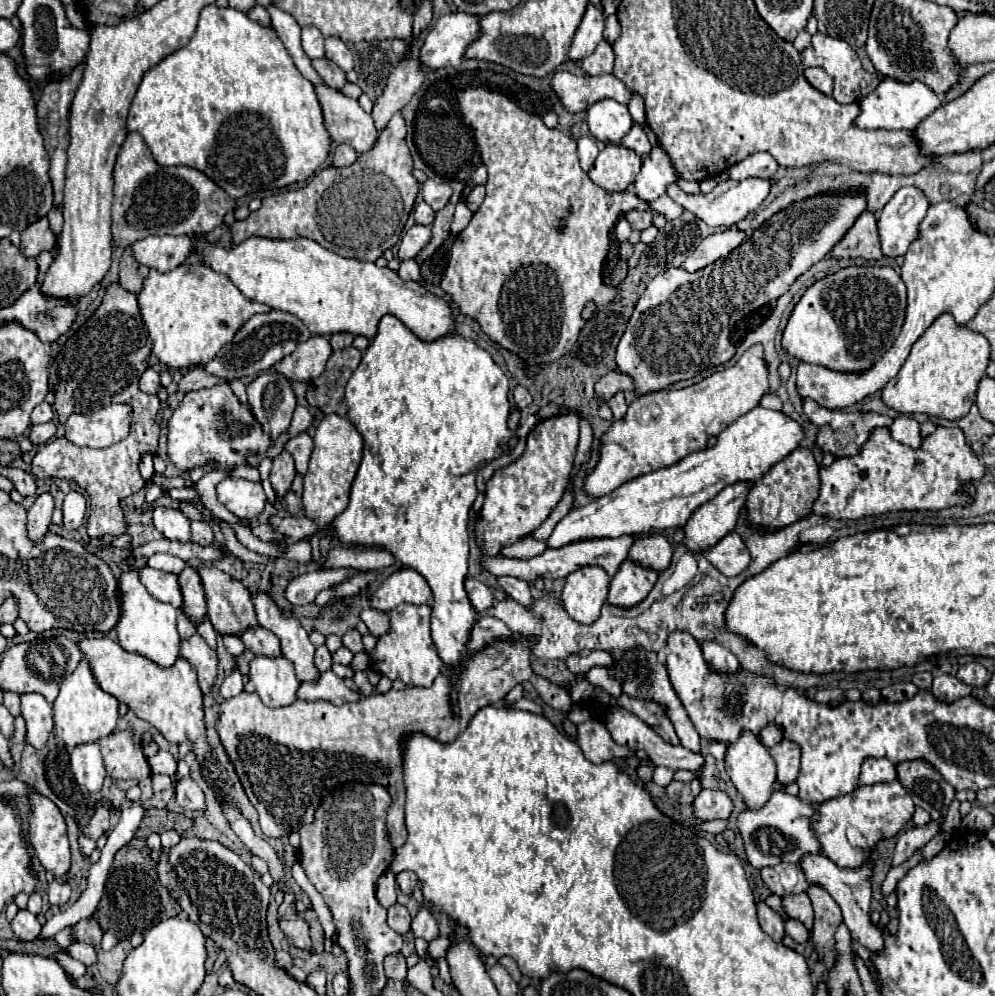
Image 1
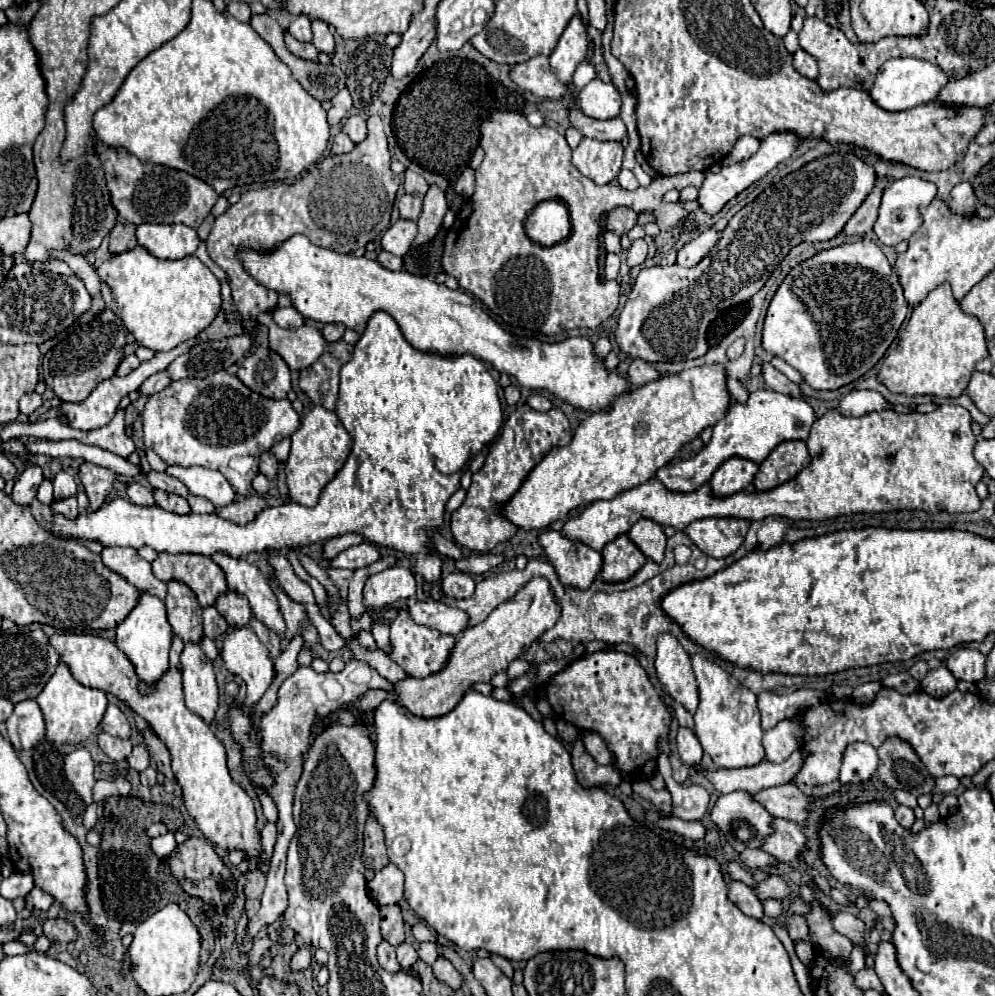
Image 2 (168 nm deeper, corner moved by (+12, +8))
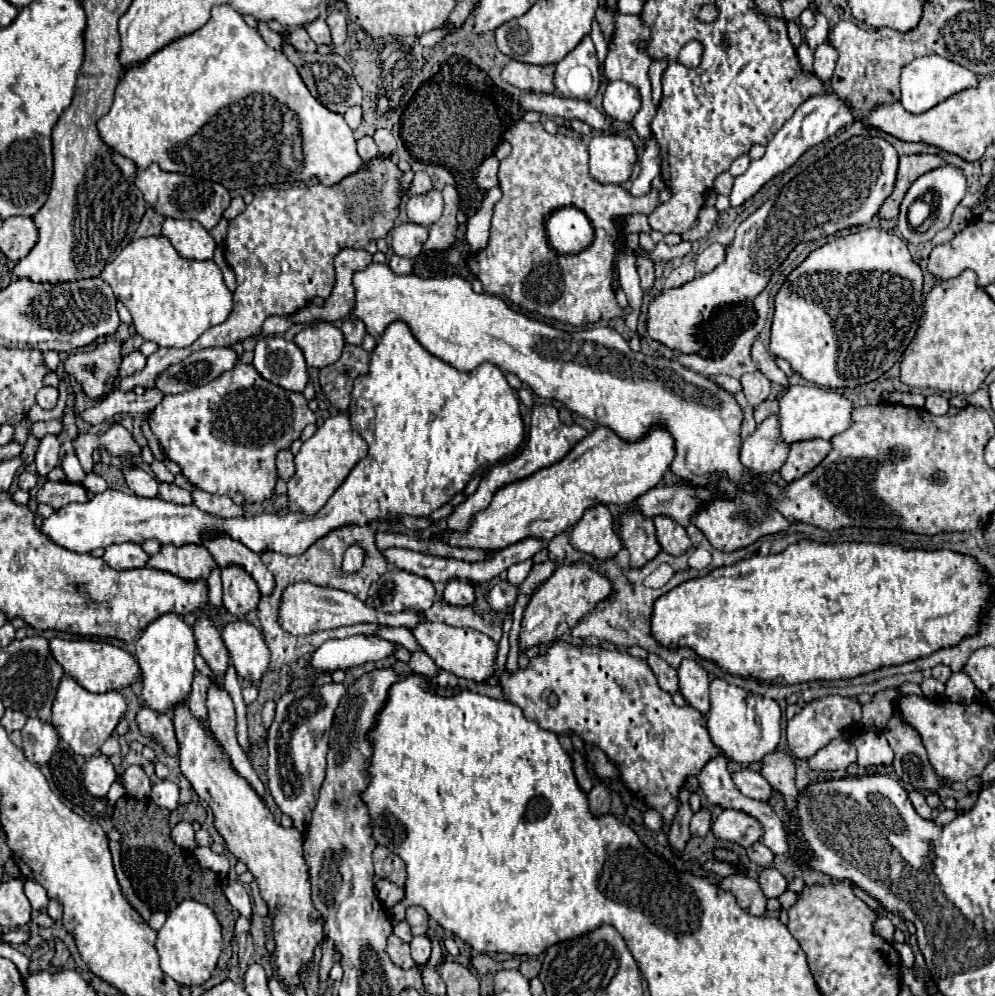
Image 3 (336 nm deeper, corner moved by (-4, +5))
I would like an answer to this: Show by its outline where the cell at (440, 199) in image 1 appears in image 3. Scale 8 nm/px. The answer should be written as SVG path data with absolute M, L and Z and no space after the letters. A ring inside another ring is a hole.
M418 171L416 175L414 175L414 181L412 181L412 185L410 185L410 195L422 195L422 193L428 193L432 189L432 181L430 181L430 177L424 173L424 171Z

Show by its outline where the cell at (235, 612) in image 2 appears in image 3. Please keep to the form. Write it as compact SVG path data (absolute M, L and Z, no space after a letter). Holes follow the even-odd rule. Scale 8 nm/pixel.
M240 565L222 567L222 585L224 585L224 607L228 613L244 615L256 609L260 589L244 567Z

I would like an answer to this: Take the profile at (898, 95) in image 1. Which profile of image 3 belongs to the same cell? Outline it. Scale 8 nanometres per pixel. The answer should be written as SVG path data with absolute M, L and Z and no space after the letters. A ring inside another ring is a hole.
M926 55L926 57L914 59L912 63L908 63L902 69L902 77L900 77L902 99L900 99L900 103L904 105L906 111L918 115L918 113L932 109L934 105L948 99L950 95L960 93L968 87L976 87L976 85L978 85L978 77L970 69L964 69L962 65L956 65L954 61L948 61L940 55Z

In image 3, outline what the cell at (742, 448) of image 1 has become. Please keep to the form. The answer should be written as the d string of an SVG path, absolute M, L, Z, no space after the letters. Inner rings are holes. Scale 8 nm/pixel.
M814 385L790 387L790 391L780 399L780 433L786 443L806 441L806 439L832 439L834 435L846 431L852 425L854 403L834 389L820 389Z

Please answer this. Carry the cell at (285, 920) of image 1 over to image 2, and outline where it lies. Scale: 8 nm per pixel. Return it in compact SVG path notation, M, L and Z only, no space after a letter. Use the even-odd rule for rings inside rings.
M298 948L298 952L292 956L292 970L308 970L312 964L312 952L308 948Z

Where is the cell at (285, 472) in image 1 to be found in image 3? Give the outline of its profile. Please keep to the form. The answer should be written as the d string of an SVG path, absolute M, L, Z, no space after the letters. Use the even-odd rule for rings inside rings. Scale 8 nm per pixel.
M282 449L276 455L276 469L278 469L278 477L288 481L294 475L294 455L290 449Z

